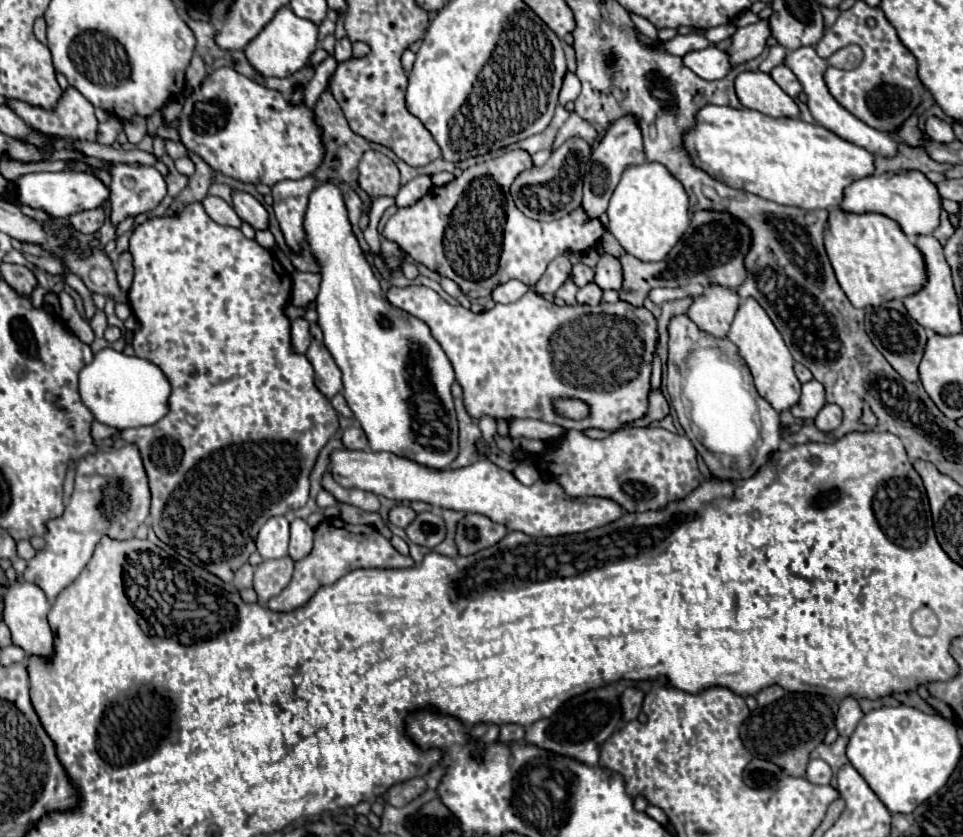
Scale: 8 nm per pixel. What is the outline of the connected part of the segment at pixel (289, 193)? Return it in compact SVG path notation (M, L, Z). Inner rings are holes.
M306 176L302 180L284 180L272 186L274 214L280 222L286 246L294 254L300 254L306 244L304 214L308 206L308 196L316 186L318 182L314 176Z

